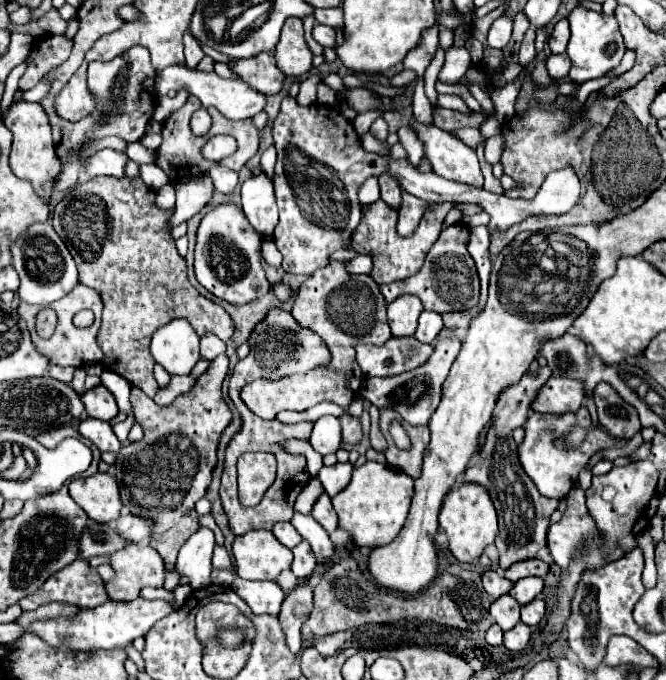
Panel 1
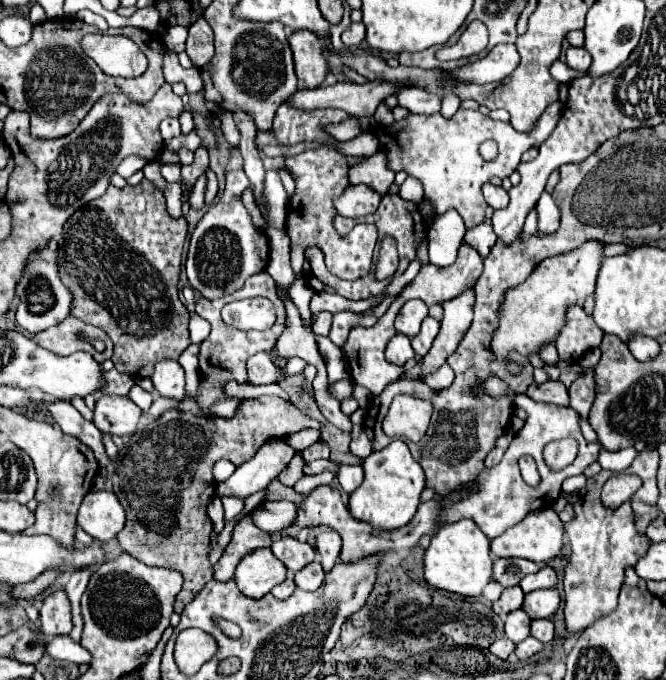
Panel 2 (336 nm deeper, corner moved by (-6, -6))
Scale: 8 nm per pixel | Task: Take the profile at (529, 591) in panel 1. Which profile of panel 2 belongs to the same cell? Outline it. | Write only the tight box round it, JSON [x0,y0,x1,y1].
[523,588,561,618]

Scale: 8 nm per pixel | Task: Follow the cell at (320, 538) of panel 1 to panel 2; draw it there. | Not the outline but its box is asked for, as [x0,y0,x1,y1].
[253,502,295,532]

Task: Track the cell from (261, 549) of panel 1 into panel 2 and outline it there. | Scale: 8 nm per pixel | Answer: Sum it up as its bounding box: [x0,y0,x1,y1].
[235,548,287,600]

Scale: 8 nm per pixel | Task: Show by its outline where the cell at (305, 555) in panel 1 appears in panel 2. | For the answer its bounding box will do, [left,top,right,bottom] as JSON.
[295,562,325,590]

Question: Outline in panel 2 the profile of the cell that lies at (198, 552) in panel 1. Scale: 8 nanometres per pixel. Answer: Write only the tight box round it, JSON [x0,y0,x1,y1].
[217,438,295,498]

